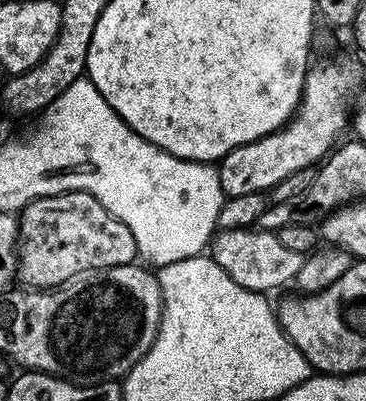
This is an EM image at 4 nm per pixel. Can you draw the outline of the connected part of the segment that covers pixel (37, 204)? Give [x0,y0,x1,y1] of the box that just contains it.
[16,190,137,290]

